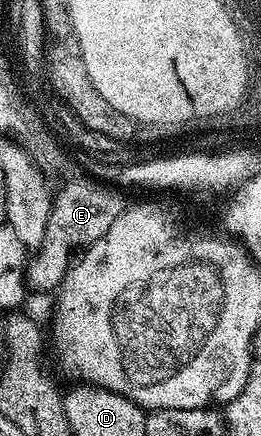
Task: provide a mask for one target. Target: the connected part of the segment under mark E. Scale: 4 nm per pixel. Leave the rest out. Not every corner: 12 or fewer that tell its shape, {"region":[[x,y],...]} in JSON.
{"region":[[82,184],[56,190],[24,284],[52,294],[74,256],[125,212],[122,194]]}

